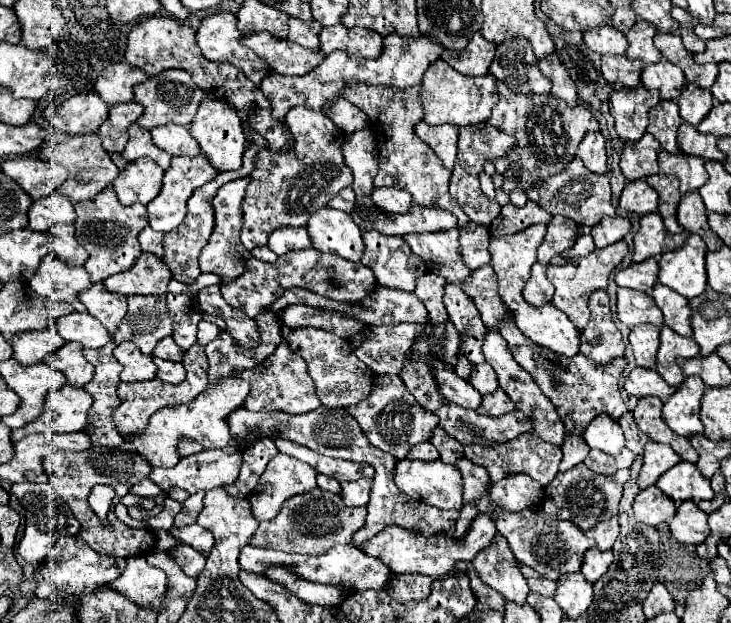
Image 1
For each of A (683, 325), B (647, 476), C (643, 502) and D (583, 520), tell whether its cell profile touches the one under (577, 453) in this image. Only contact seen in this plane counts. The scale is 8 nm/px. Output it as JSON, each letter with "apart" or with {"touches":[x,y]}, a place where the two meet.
{"A":"apart","B":"apart","C":"apart","D":{"touches":[571,467]}}

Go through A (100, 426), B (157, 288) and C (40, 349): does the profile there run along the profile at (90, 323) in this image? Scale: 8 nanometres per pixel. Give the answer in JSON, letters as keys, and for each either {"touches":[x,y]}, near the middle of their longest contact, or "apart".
{"A":{"touches":[97,347]},"B":"apart","C":{"touches":[59,334]}}

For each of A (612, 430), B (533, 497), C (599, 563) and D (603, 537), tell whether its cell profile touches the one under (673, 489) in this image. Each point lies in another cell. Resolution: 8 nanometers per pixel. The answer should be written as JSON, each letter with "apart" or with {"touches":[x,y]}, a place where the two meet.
{"A":"apart","B":"apart","C":"apart","D":"apart"}

